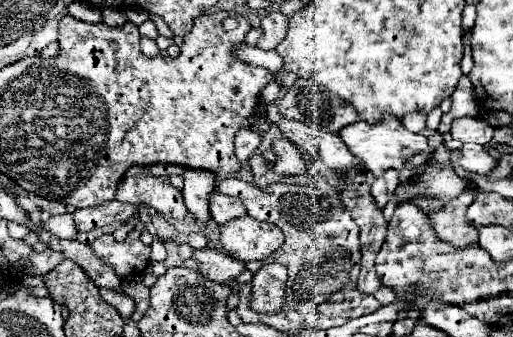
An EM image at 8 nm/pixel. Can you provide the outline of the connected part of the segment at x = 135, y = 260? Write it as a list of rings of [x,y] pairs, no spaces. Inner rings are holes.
[[[132,230],[124,242],[116,242],[112,234],[106,234],[92,244],[92,250],[114,266],[118,276],[140,276],[150,260],[150,248],[140,242],[138,230]]]

